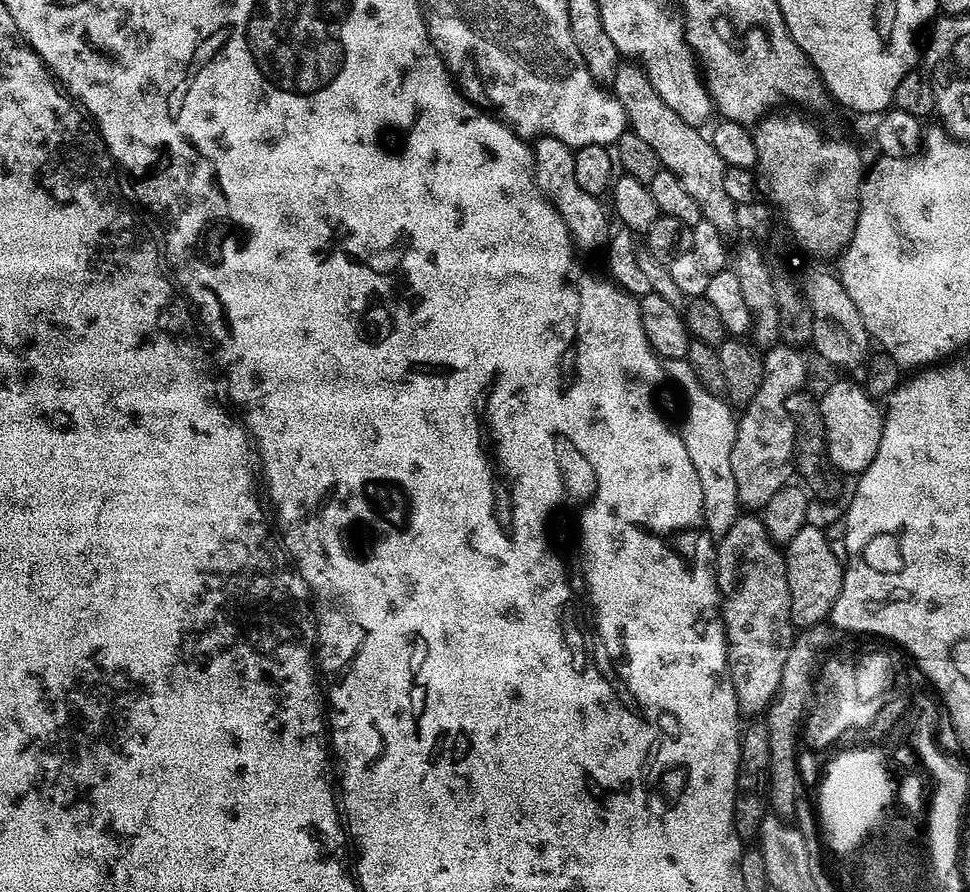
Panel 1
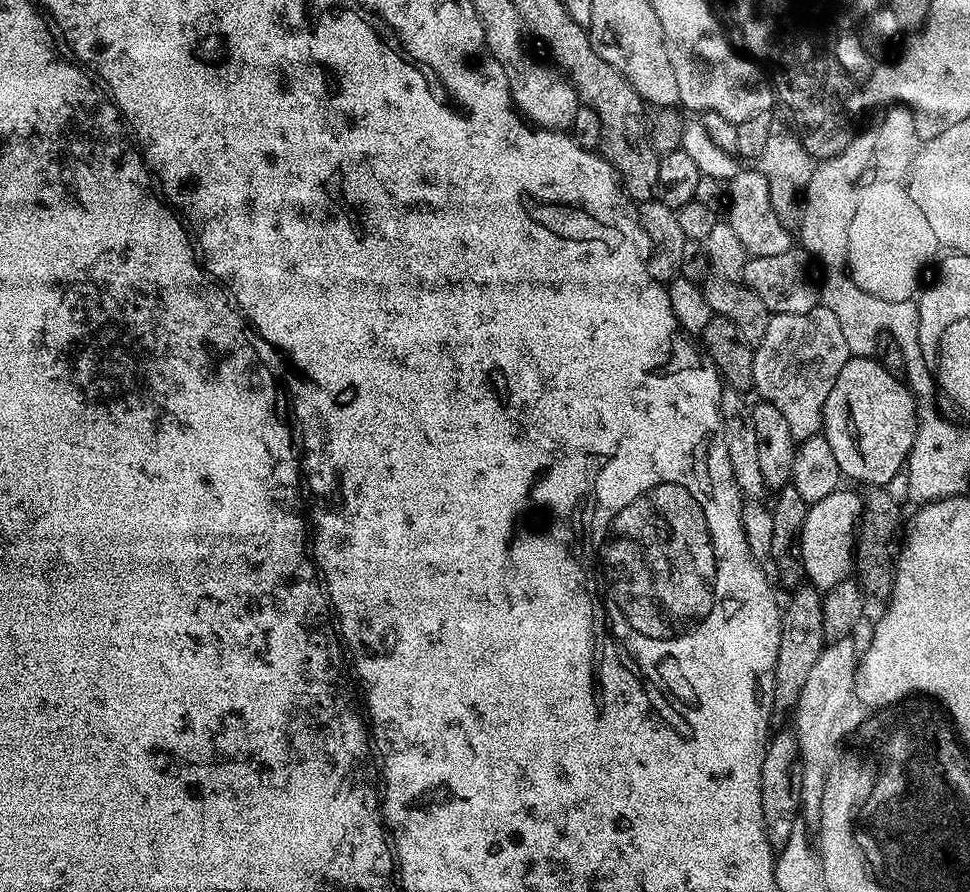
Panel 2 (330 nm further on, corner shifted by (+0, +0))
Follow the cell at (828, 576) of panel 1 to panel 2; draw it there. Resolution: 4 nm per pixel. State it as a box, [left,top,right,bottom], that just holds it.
[798,486,862,590]

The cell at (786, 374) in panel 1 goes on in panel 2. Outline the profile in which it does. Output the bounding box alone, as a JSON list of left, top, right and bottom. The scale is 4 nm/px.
[752,306,850,442]

